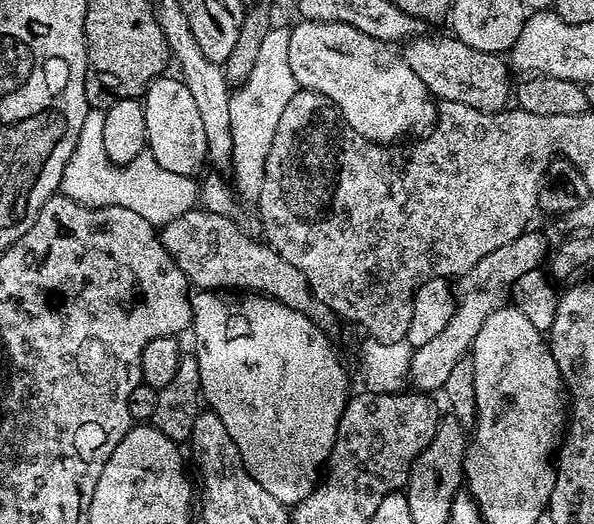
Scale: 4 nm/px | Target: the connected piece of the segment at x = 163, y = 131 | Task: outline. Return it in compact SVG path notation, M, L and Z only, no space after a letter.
M171 77L156 78L142 99L147 133L146 149L161 168L186 174L201 169L207 162L205 127L197 112L197 100L187 94L187 85L178 77Z

